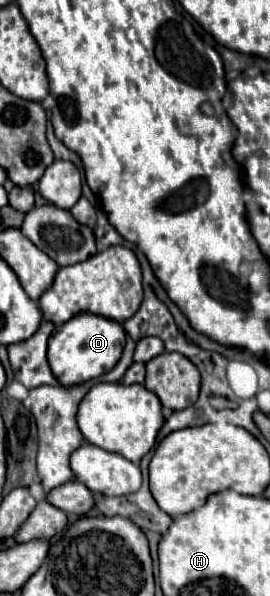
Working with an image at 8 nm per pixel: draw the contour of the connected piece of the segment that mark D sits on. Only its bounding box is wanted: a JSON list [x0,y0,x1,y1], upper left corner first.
[48,313,126,387]

